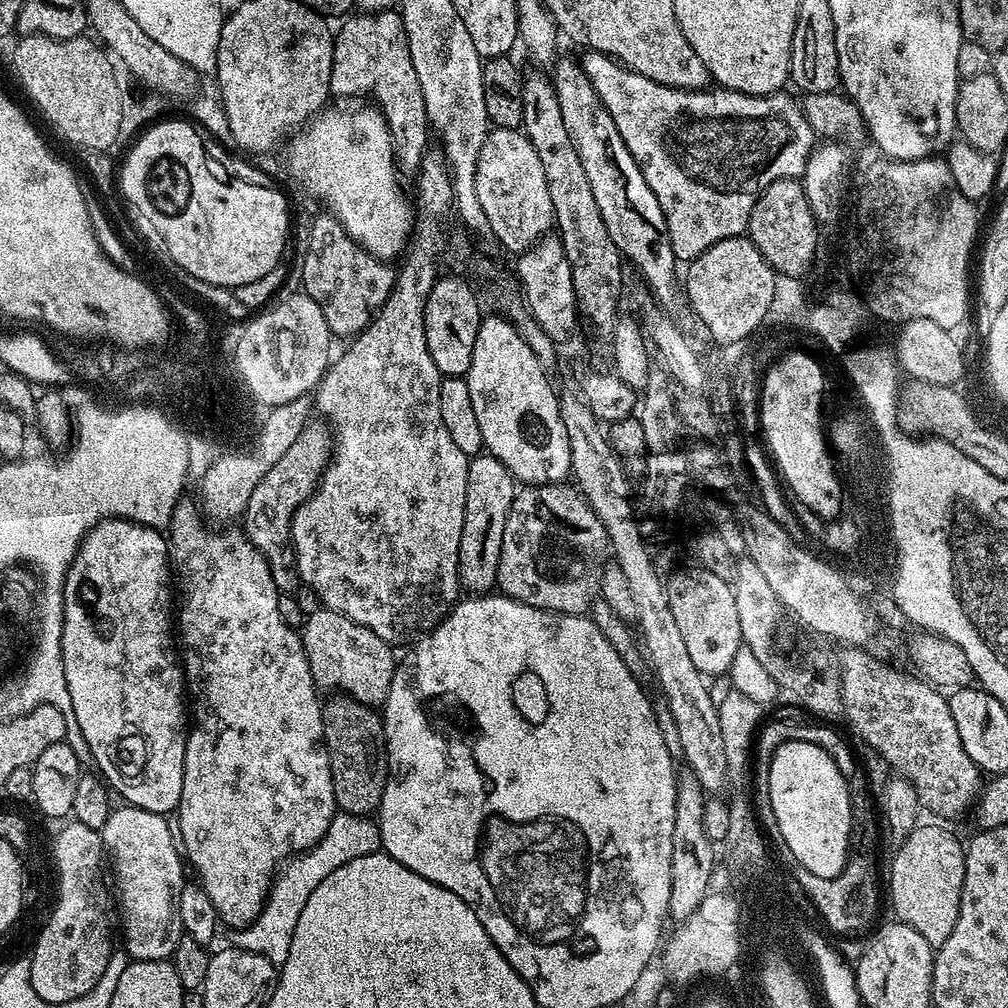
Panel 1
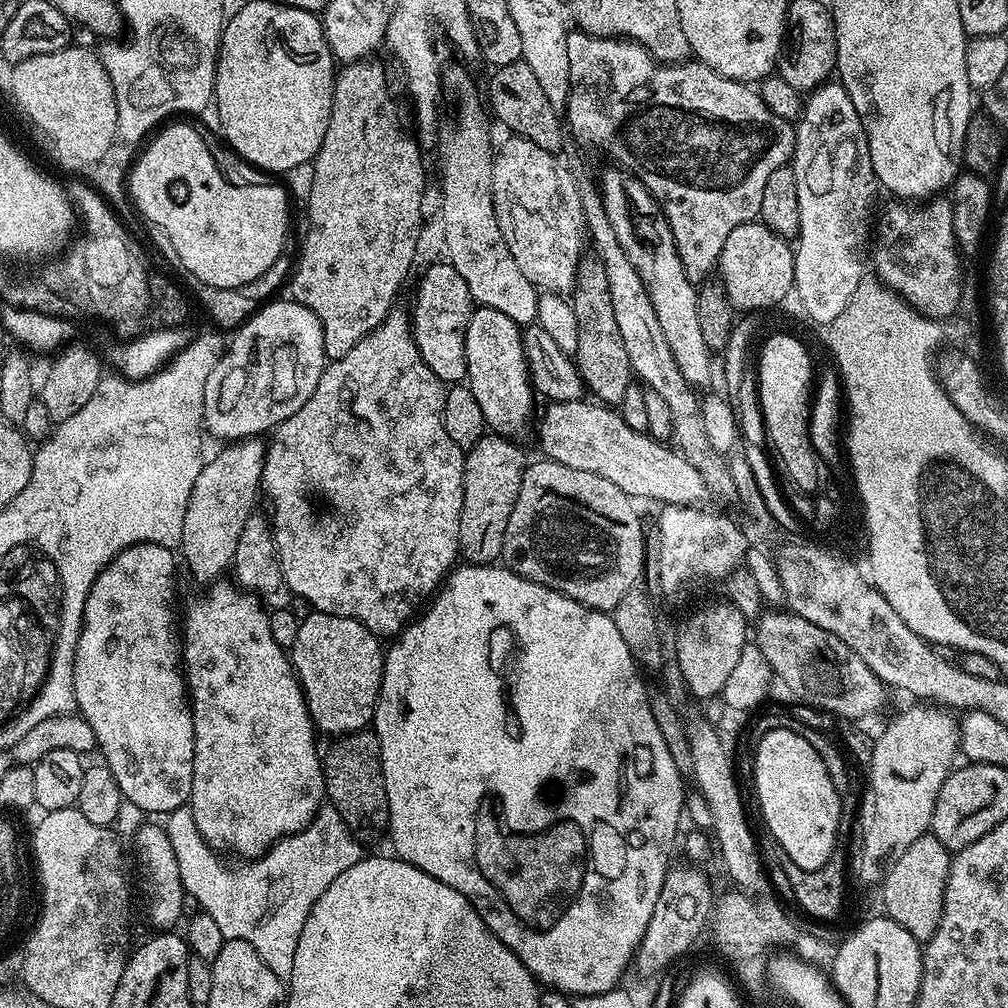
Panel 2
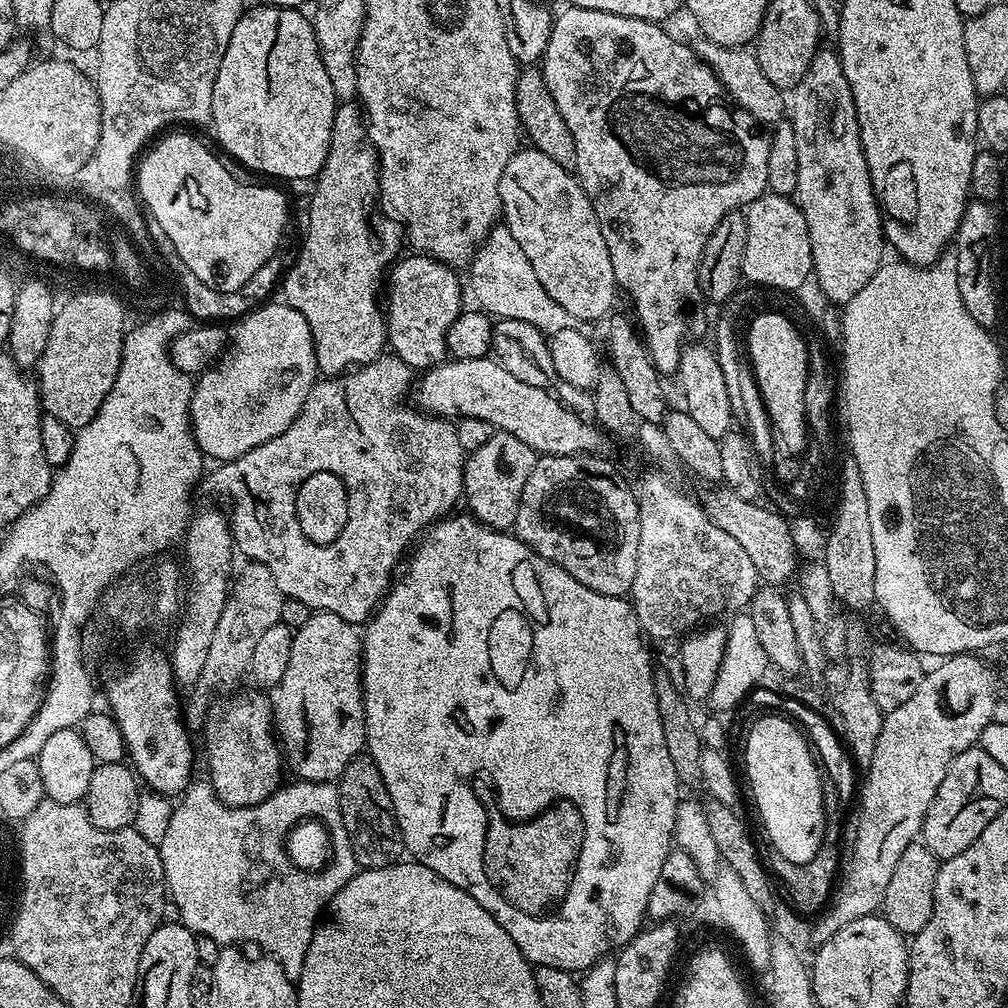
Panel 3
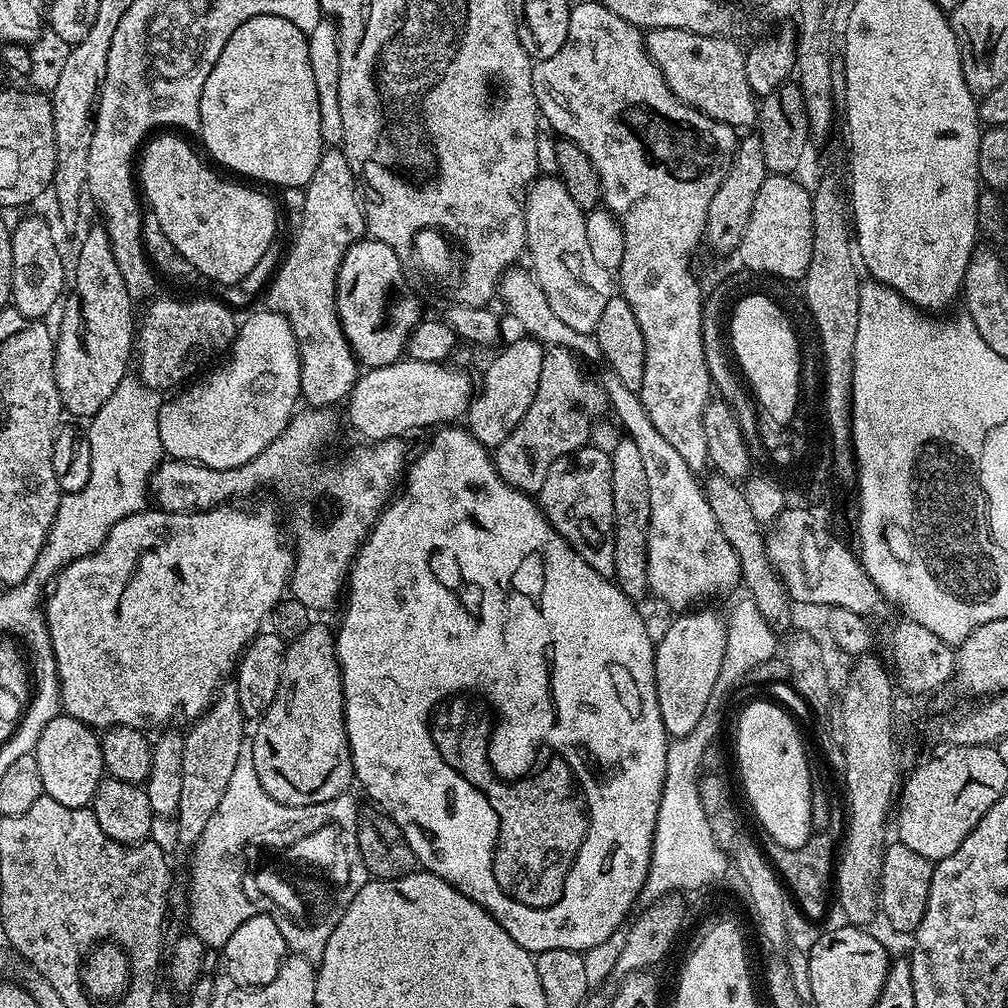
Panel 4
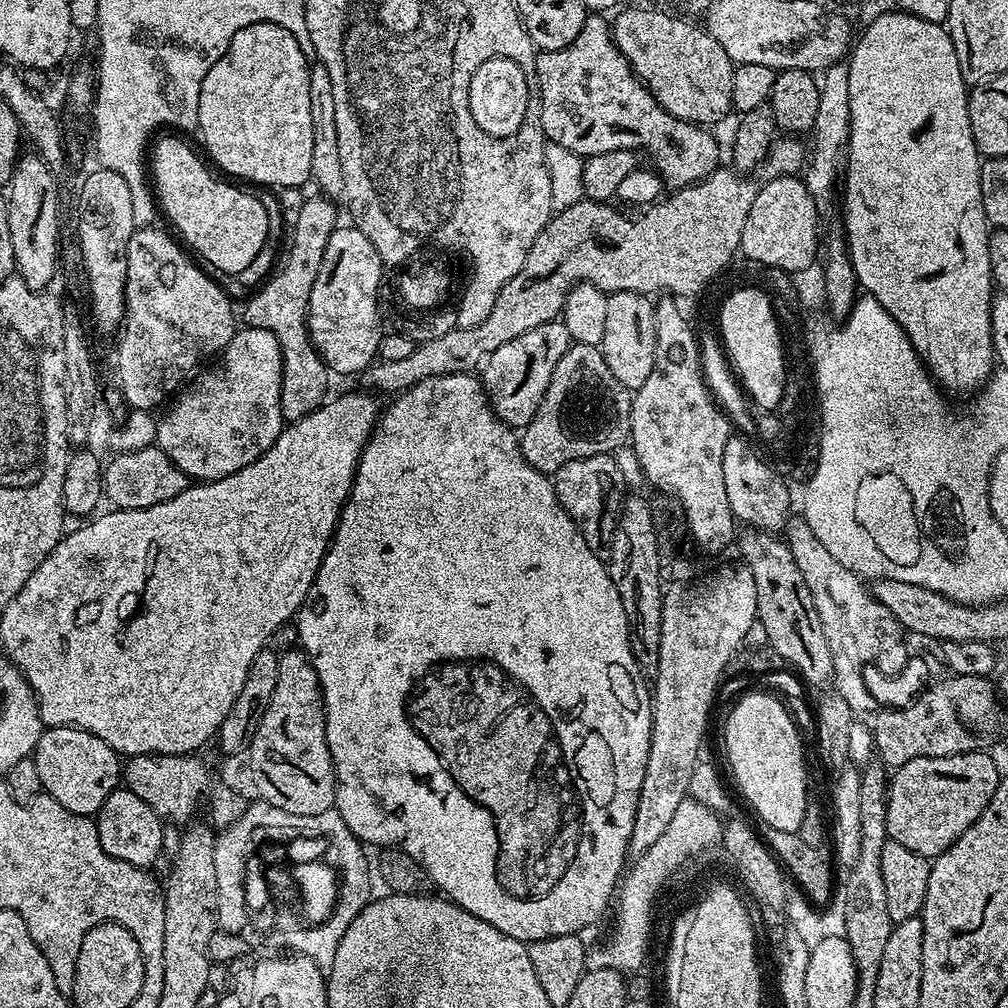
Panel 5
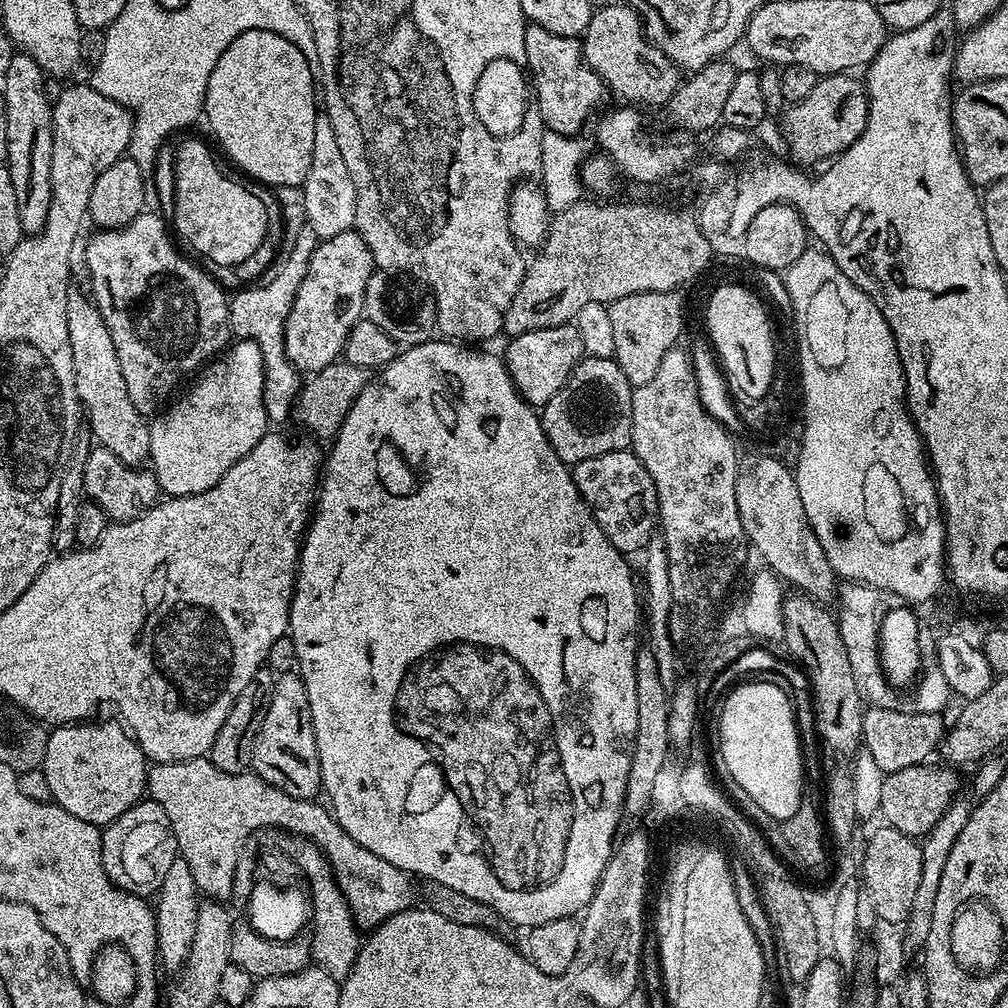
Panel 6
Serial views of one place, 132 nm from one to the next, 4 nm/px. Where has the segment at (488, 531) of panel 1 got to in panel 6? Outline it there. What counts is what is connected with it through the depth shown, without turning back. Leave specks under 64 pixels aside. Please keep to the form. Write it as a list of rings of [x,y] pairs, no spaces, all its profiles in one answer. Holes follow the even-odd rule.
[[[585,355],[578,361],[564,388],[542,406],[540,425],[550,446],[565,464],[575,466],[598,454],[623,452],[632,447],[632,389],[615,359]]]

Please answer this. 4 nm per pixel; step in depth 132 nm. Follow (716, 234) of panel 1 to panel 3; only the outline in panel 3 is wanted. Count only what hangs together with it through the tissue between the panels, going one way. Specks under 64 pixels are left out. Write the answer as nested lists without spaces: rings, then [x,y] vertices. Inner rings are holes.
[[[565,6],[559,13],[555,13],[552,29],[550,30],[550,38],[548,45],[544,51],[544,59],[542,61],[542,71],[544,74],[544,81],[546,82],[546,90],[550,90],[550,98],[554,98],[554,106],[558,106],[558,114],[562,114],[562,122],[566,122],[566,126],[570,129],[570,138],[574,138],[574,154],[576,155],[576,167],[574,175],[580,181],[582,190],[586,194],[586,198],[590,198],[590,206],[594,206],[594,214],[598,218],[598,226],[602,238],[606,238],[606,250],[610,250],[610,266],[614,266],[614,278],[616,279],[619,291],[624,292],[628,296],[632,296],[632,304],[636,307],[635,319],[638,321],[638,331],[648,347],[648,353],[652,359],[652,364],[660,372],[661,377],[668,378],[676,373],[678,370],[678,362],[680,361],[680,351],[684,349],[685,344],[689,343],[690,336],[688,336],[688,307],[692,304],[692,299],[697,299],[700,296],[700,287],[696,281],[698,274],[698,262],[702,258],[702,250],[706,246],[706,238],[710,238],[710,234],[714,232],[714,226],[718,226],[718,222],[722,222],[722,218],[726,218],[728,212],[735,212],[743,209],[745,206],[753,204],[758,197],[763,196],[765,192],[769,191],[768,179],[766,178],[766,162],[768,161],[768,145],[770,143],[769,137],[766,135],[765,129],[761,127],[757,120],[746,110],[733,106],[726,99],[726,93],[721,87],[719,78],[711,71],[707,64],[705,64],[691,47],[684,45],[682,41],[675,40],[668,32],[663,32],[659,23],[643,20],[642,18],[634,18],[633,16],[623,16],[622,14],[610,14],[602,10],[586,10],[585,8],[574,8]]]

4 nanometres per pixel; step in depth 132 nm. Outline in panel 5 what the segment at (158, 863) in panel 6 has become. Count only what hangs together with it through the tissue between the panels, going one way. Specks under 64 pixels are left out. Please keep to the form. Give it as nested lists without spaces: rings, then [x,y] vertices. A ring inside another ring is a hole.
[[[123,786],[115,788],[102,802],[102,806],[96,811],[96,829],[98,830],[98,842],[102,842],[102,850],[110,854],[110,858],[118,858],[122,862],[130,862],[135,868],[153,867],[152,863],[160,856],[160,851],[165,851],[165,844],[162,842],[162,830],[165,821],[138,794],[134,794]]]

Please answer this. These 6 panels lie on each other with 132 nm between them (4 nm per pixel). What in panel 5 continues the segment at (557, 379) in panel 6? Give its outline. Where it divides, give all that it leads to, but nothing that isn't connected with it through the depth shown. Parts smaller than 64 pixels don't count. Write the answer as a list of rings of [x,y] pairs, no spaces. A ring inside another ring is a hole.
[[[557,318],[542,326],[534,326],[534,330],[526,330],[526,334],[518,334],[518,338],[513,338],[511,342],[498,346],[498,350],[494,350],[488,355],[482,365],[482,383],[494,414],[503,424],[507,424],[513,430],[522,430],[528,425],[530,418],[534,418],[534,414],[546,394],[546,386],[550,386],[554,366],[558,366],[558,358],[562,358],[562,354],[566,354],[571,343],[573,343],[573,338],[566,330],[563,319]]]

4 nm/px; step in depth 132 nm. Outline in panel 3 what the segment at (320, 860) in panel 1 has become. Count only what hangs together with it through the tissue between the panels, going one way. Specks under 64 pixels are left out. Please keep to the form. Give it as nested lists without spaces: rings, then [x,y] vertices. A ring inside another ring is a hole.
[[[207,779],[198,780],[189,783],[175,801],[166,834],[158,845],[166,892],[180,911],[179,923],[186,925],[191,932],[214,938],[214,942],[222,946],[236,946],[241,943],[239,940],[253,940],[264,951],[261,953],[279,962],[282,970],[286,970],[286,978],[295,982],[302,974],[302,962],[306,962],[306,950],[322,913],[338,889],[346,886],[348,879],[358,871],[352,843],[342,822],[339,787],[333,781],[297,779],[292,782],[296,784],[277,788],[273,796],[254,806],[231,808],[217,798]],[[304,820],[320,820],[326,834],[322,848],[328,852],[329,868],[325,872],[299,868],[288,857],[287,848],[294,844],[290,836],[303,828]]]

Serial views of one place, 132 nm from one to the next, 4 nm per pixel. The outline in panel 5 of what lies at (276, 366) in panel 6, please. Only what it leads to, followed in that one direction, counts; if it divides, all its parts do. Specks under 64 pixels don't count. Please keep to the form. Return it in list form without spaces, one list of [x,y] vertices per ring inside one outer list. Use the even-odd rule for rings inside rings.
[[[315,194],[296,212],[296,221],[291,221],[292,245],[288,257],[279,265],[275,274],[269,275],[258,290],[247,297],[242,312],[242,320],[247,327],[270,330],[278,338],[282,350],[282,394],[280,409],[284,411],[285,421],[300,420],[315,408],[325,403],[324,391],[328,388],[330,373],[324,360],[316,353],[316,347],[308,338],[308,303],[314,278],[318,278],[318,266],[322,266],[322,254],[326,254],[326,242],[338,226],[336,208],[331,199]]]

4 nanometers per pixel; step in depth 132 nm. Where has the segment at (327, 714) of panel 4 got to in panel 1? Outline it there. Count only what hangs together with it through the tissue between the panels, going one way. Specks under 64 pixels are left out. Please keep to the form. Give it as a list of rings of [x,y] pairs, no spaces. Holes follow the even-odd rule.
[[[323,606],[305,619],[302,639],[306,662],[317,689],[336,688],[332,690],[354,697],[359,704],[383,705],[398,663],[398,656],[392,653],[395,652],[393,645],[378,638],[374,630]]]

